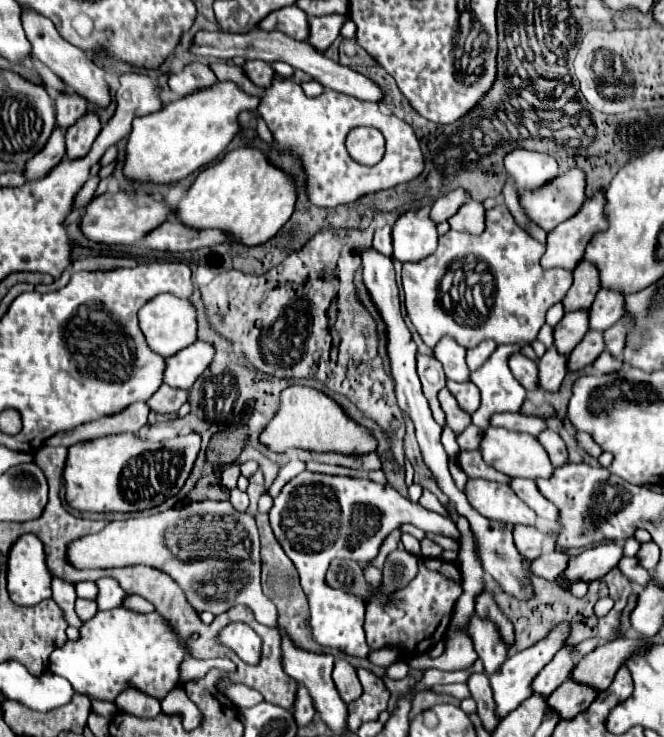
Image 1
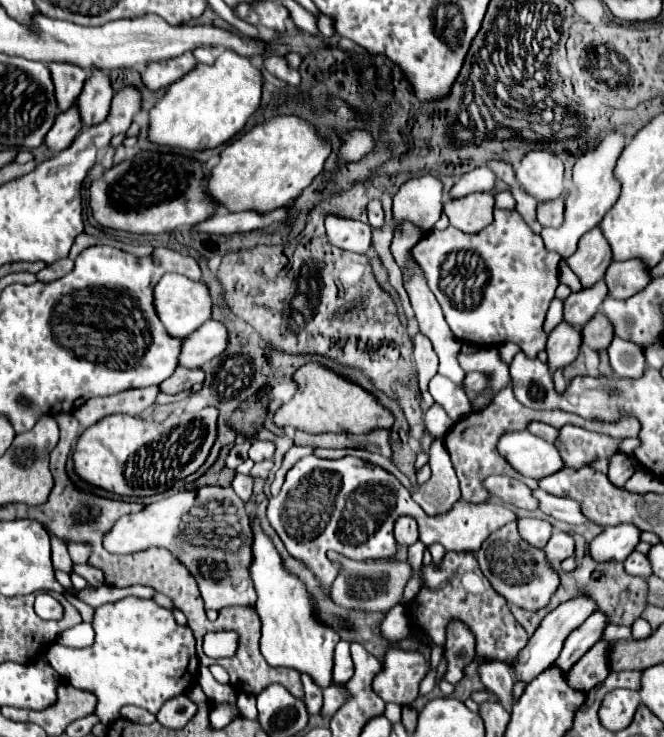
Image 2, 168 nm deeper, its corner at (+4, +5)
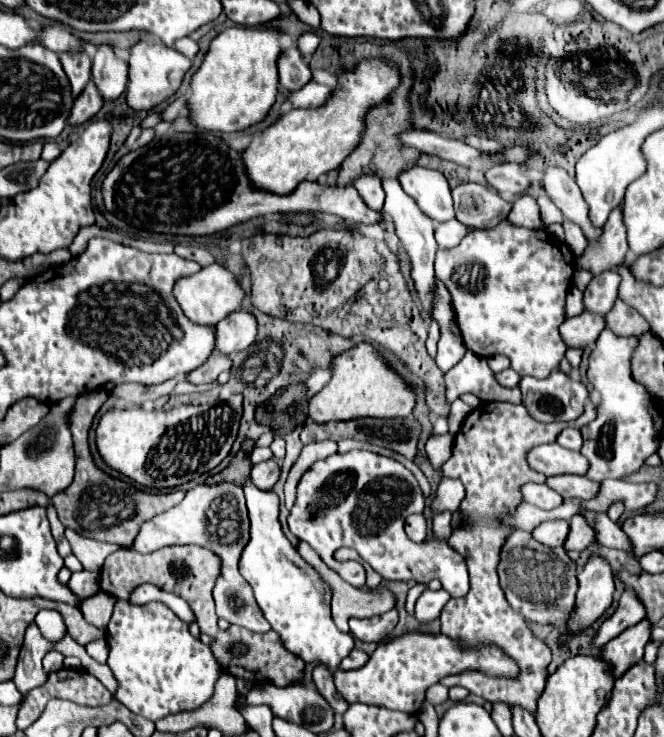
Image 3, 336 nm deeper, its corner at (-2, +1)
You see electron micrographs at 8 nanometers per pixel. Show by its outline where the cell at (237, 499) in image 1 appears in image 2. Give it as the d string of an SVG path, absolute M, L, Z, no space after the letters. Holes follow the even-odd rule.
M236 473L234 481L232 481L232 487L242 501L248 501L252 497L252 485L254 485L254 479L250 475L242 475L242 473Z

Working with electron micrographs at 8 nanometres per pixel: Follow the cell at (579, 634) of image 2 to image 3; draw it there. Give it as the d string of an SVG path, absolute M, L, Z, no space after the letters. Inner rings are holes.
M624 591L622 597L620 597L620 603L618 603L618 609L606 619L602 621L602 625L596 629L594 633L594 639L592 639L592 649L596 649L596 655L598 651L608 643L612 641L614 637L618 637L622 631L626 631L628 627L640 623L644 619L646 611L642 607L642 603L638 603L636 595L632 595L632 591Z

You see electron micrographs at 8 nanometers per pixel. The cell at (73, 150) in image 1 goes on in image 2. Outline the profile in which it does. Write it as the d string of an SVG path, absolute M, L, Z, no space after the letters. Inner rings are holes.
M92 69L92 75L86 79L82 95L78 97L78 109L86 127L106 119L112 95L114 91L110 85L110 75L102 69Z

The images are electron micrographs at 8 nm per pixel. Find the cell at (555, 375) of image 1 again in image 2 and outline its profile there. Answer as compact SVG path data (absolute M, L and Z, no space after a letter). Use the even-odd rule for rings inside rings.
M568 321L558 323L550 331L548 343L546 343L550 371L570 365L576 359L580 345L582 345L582 331L576 325L570 325Z

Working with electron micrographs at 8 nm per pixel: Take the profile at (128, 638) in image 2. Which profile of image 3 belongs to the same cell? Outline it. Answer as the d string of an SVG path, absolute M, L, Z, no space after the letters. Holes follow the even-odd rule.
M116 601L106 627L106 641L110 647L106 665L118 681L114 699L150 721L200 707L212 695L222 671L210 647L190 635L188 625L162 603L130 605Z

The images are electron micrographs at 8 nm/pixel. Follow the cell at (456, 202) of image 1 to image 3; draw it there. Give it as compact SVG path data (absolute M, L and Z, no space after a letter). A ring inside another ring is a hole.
M500 163L490 167L486 173L486 183L496 189L500 195L520 195L528 187L528 179L520 175L514 163Z

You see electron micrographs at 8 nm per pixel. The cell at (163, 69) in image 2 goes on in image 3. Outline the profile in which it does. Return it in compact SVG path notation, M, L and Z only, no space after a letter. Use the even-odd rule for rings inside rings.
M138 41L130 49L128 63L130 63L130 83L128 83L126 101L136 111L148 111L168 101L178 91L186 71L192 67L192 61L184 57L180 51L164 43L146 43L146 41Z

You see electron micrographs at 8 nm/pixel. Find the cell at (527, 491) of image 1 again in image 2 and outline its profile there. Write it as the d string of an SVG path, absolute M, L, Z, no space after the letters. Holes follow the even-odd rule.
M542 489L534 491L536 499L540 501L540 509L546 515L552 515L554 519L566 521L566 523L574 523L574 525L584 525L588 523L586 515L582 515L582 507L578 501L574 499L566 499L566 497L554 497Z

